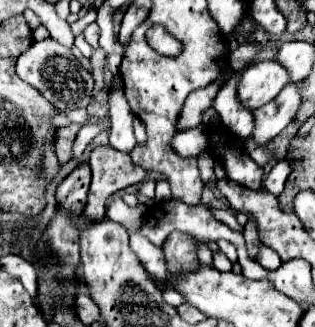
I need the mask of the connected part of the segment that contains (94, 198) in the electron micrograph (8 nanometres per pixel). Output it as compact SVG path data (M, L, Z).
M97 147L89 159L93 179L83 209L83 219L87 223L105 219L105 201L119 189L145 181L145 171L135 167L127 153L115 151L111 147Z

